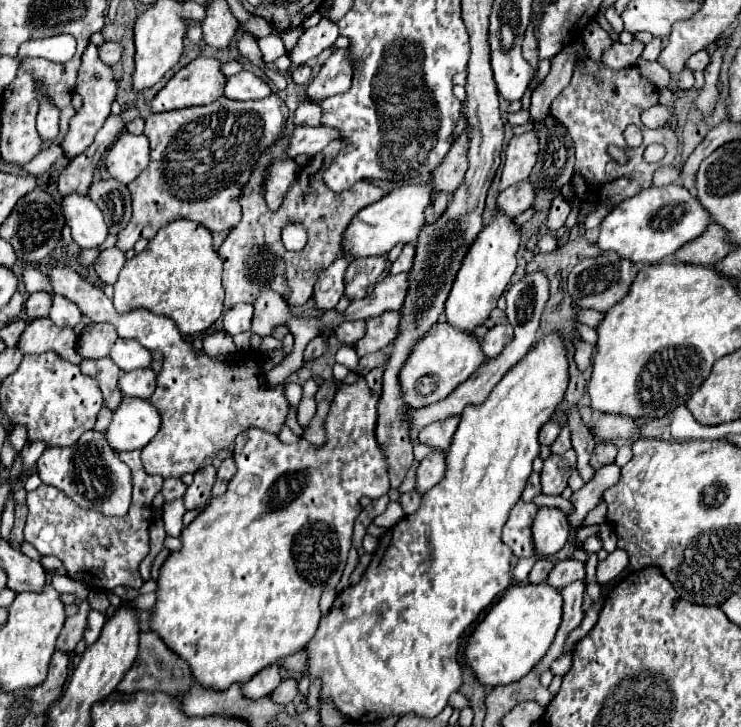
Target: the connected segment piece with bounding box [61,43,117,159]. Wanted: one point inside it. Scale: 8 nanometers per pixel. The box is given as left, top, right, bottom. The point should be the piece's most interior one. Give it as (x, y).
(96, 84)

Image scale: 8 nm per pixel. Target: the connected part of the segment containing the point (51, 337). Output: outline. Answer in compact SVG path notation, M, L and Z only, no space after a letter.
M51 319L29 321L25 327L17 349L23 353L45 353L53 351L69 363L79 365L83 359L77 353L77 335L71 327L57 327Z

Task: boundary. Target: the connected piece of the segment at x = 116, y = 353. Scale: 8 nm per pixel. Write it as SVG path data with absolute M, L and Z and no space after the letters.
M117 339L109 357L123 371L143 369L151 365L151 353L143 349L137 341L131 341L131 339Z

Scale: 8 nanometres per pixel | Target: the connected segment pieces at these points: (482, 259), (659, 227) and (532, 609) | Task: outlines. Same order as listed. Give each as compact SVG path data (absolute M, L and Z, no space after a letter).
M495 215L491 225L479 233L475 245L471 247L471 253L467 253L467 257L463 259L463 265L455 277L455 285L445 303L445 315L449 325L473 335L475 329L491 317L491 311L497 307L499 297L507 291L511 275L517 267L515 255L519 249L519 241L521 229L513 225L513 219L509 217Z
M681 185L667 187L649 187L633 195L631 199L621 201L599 227L597 247L601 251L613 251L623 259L633 263L659 263L669 259L677 249L687 241L693 241L709 225L711 217L699 207L699 201Z
M547 583L539 585L513 585L507 589L507 593L489 609L485 619L473 629L473 633L465 641L465 659L475 675L475 679L485 685L485 687L499 687L499 685L509 685L525 677L547 653L551 647L551 641L555 639L555 633L559 629L561 621L561 611L563 611L563 599L557 589L551 589Z

